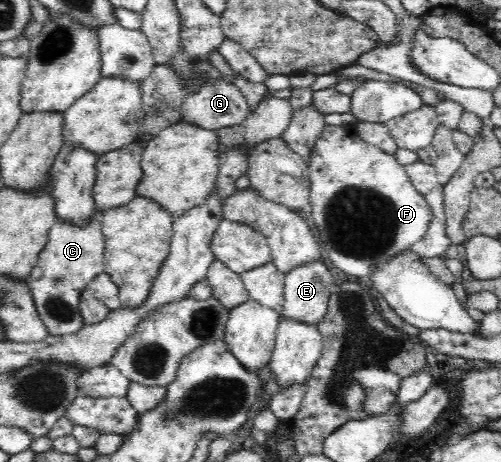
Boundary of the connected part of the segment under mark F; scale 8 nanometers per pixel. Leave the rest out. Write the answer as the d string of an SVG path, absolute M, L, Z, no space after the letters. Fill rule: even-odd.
M326 125L312 149L309 163L310 203L312 219L320 241L328 251L328 259L348 275L372 275L380 263L406 253L420 241L432 223L432 207L410 182L405 167L394 155L366 143L354 129L342 125Z

